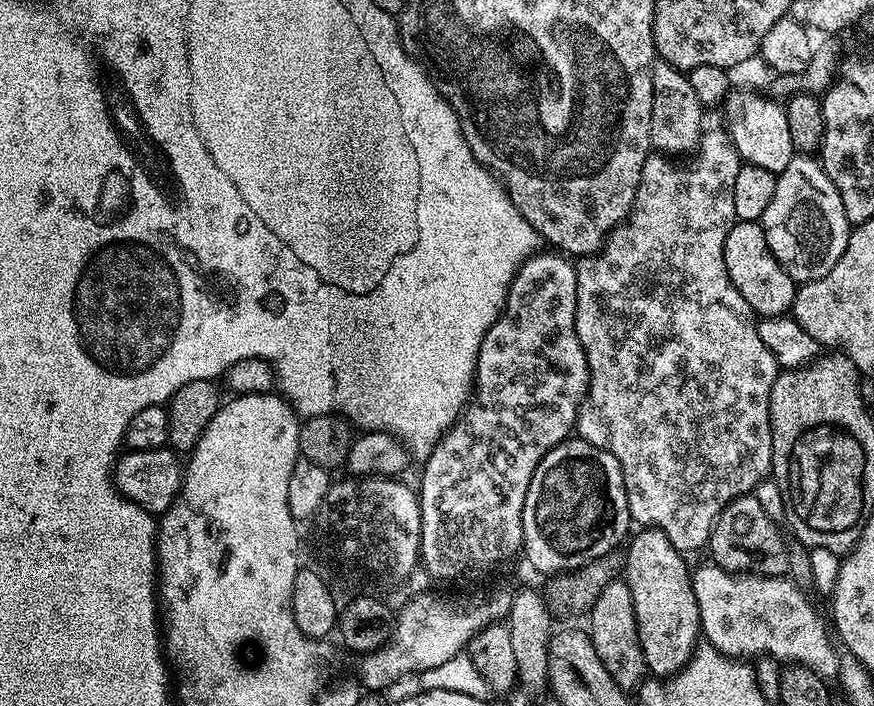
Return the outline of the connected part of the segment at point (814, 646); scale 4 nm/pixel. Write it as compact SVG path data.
M711 562L705 564L705 568L692 572L692 589L700 607L703 637L719 652L733 658L757 658L768 653L781 662L805 664L825 678L835 677L839 673L841 659L838 658L815 608L804 597L799 586L791 584L796 582L788 578L765 578L759 574L733 574L717 568Z

